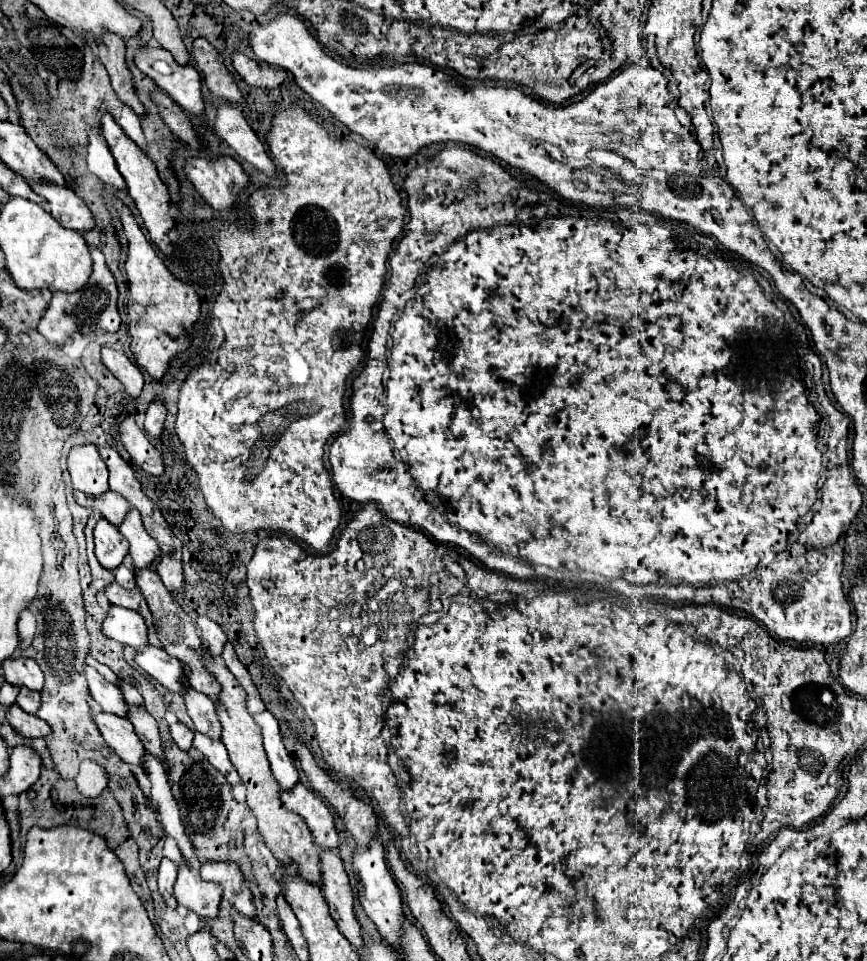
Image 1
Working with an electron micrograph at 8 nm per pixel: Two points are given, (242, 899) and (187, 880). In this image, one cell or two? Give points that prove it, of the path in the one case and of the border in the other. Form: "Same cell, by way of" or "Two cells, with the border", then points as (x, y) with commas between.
Two cells, with the border (198, 872), (204, 880), (214, 881), (217, 882), (219, 885), (222, 885), (224, 900)

